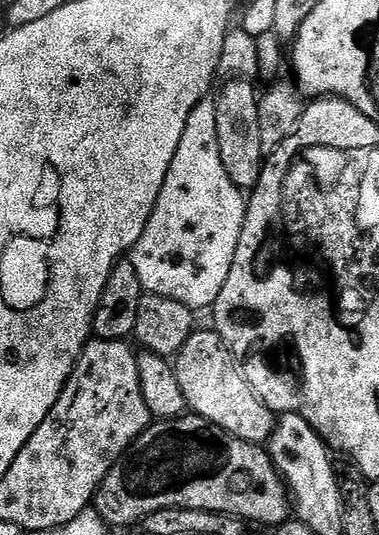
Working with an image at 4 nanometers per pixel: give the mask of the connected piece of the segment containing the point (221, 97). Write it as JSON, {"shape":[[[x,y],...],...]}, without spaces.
{"shape":[[[240,78],[226,83],[220,91],[218,90],[215,91],[214,101],[216,103],[218,152],[222,152],[222,165],[226,167],[230,180],[234,180],[237,188],[250,192],[258,184],[258,176],[266,170],[266,153],[262,148],[258,122],[258,90]]]}

